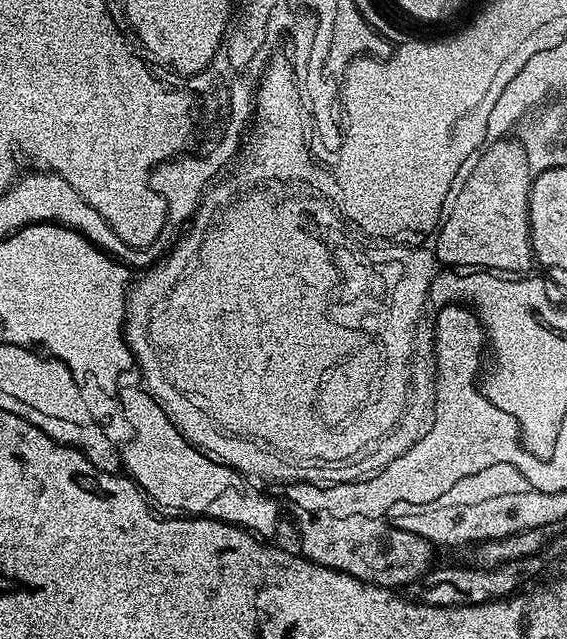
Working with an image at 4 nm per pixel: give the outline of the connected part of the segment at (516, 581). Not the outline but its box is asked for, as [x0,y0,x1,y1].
[410,556,544,607]

